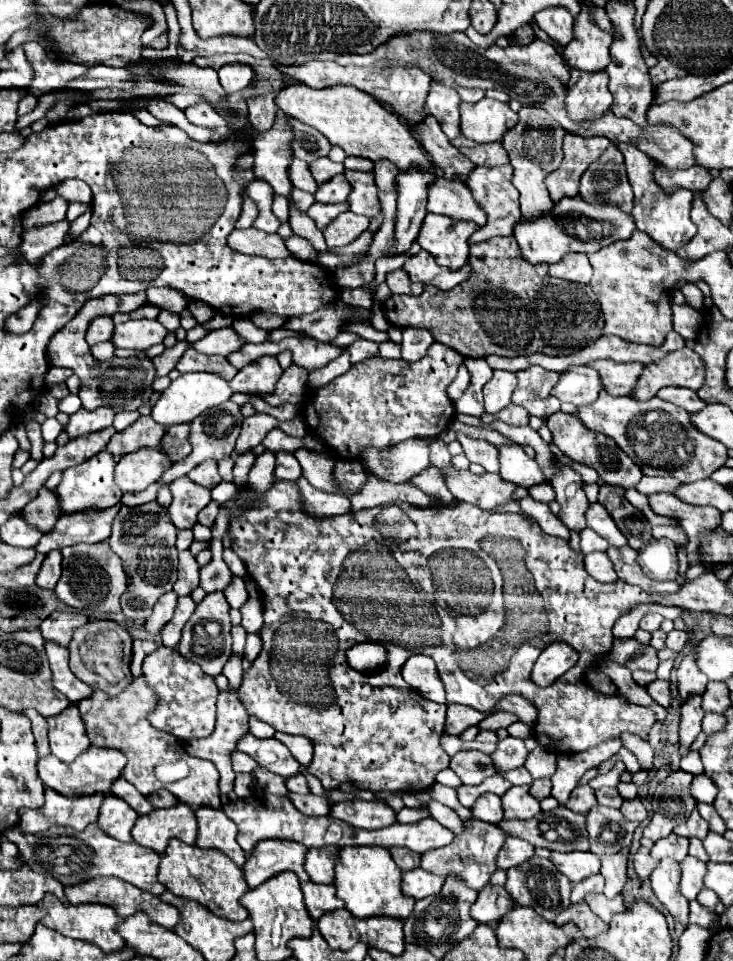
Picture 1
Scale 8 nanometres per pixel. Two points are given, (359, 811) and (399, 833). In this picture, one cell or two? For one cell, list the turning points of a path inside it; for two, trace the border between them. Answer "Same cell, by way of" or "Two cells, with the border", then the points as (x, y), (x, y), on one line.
Two cells, with the border (338, 821), (347, 822), (347, 824), (350, 824), (355, 828), (370, 831), (389, 827), (396, 821)

